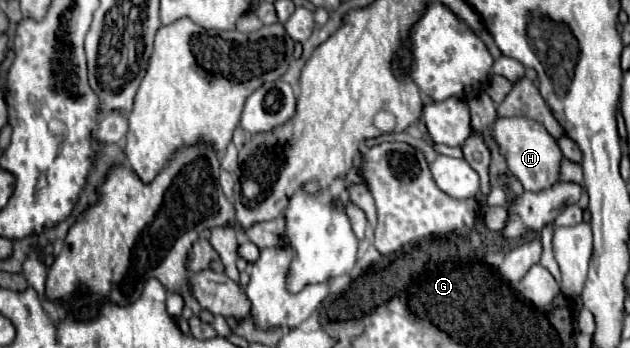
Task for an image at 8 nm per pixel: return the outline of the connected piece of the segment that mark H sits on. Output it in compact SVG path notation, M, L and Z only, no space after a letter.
M497 118L491 130L491 138L497 142L499 152L507 162L507 170L521 182L523 190L541 192L559 182L563 152L557 140L543 128L543 124L531 118Z

